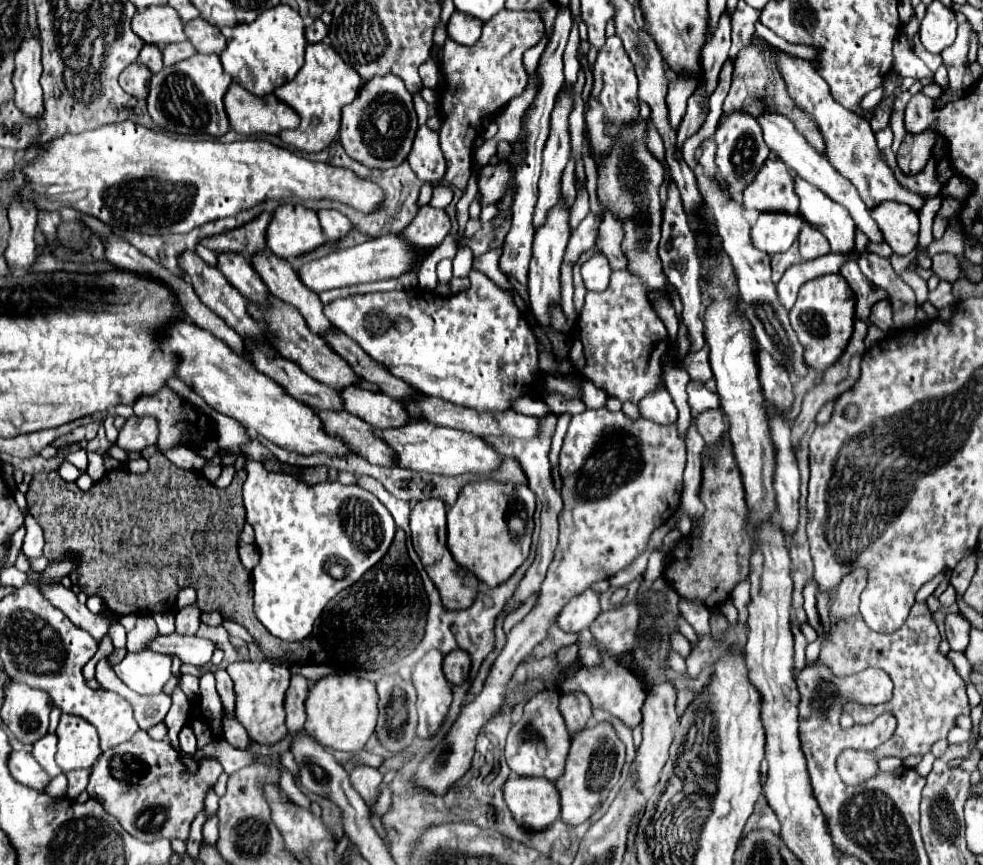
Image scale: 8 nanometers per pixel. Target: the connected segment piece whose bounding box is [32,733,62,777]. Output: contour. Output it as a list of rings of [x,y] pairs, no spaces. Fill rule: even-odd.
[[[48,733],[48,735],[44,735],[42,739],[38,739],[38,743],[34,743],[32,747],[34,747],[34,751],[32,751],[34,759],[40,763],[40,767],[42,767],[44,771],[48,771],[50,777],[62,773],[62,769],[60,769],[58,763],[54,761],[54,755],[56,755],[56,735],[50,735],[50,733]]]

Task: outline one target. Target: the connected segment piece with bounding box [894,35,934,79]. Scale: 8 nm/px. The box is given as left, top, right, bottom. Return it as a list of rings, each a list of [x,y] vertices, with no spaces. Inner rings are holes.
[[[900,35],[896,39],[896,43],[894,43],[894,69],[900,73],[900,77],[912,77],[914,79],[934,78],[934,73],[908,47],[906,35]]]

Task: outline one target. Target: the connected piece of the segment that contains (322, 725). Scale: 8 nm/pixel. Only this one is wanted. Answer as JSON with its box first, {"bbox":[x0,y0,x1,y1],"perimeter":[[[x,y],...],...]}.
{"bbox":[304,675,378,751],"perimeter":[[[326,675],[314,683],[306,699],[306,725],[304,731],[320,745],[338,751],[362,751],[376,727],[378,693],[374,683],[348,675]]]}

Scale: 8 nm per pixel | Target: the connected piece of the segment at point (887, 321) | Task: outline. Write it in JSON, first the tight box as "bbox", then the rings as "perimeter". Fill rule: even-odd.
{"bbox":[870,299,894,333],"perimeter":[[[888,299],[874,303],[872,313],[870,313],[870,323],[874,323],[876,327],[880,327],[884,333],[890,333],[894,329],[892,307],[890,307],[890,301]]]}

